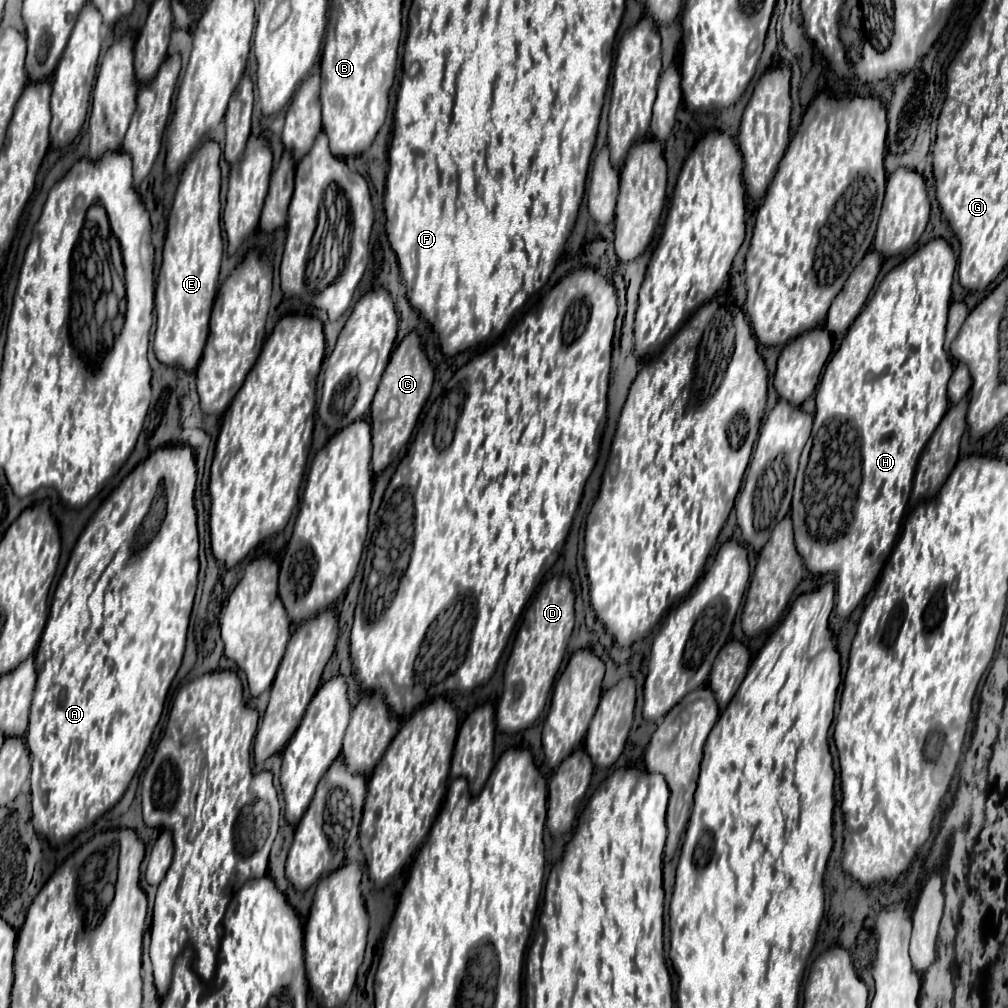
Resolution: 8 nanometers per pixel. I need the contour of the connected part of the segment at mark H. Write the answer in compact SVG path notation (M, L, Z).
M932 238L928 244L918 248L912 256L908 256L902 264L898 264L894 270L890 270L884 280L878 284L874 290L872 298L866 302L864 310L860 316L854 320L852 328L848 328L838 352L832 356L832 360L826 364L820 388L816 392L816 414L814 414L814 428L812 428L812 438L810 438L810 450L808 450L808 460L806 466L798 470L796 478L796 496L792 500L794 508L790 510L792 524L794 524L794 538L796 538L796 548L798 554L802 556L806 568L810 572L826 574L826 572L836 572L838 586L836 586L836 614L842 618L848 618L852 610L862 602L862 598L870 592L882 571L883 558L887 557L892 547L895 545L897 536L904 519L905 507L912 488L912 478L914 478L914 468L920 456L920 450L924 448L926 440L932 436L936 430L938 422L942 420L944 412L948 410L948 398L946 398L946 384L952 376L952 362L948 354L944 352L944 334L946 334L946 314L950 306L950 286L952 286L952 276L954 276L954 252L948 246L946 240L942 238Z

